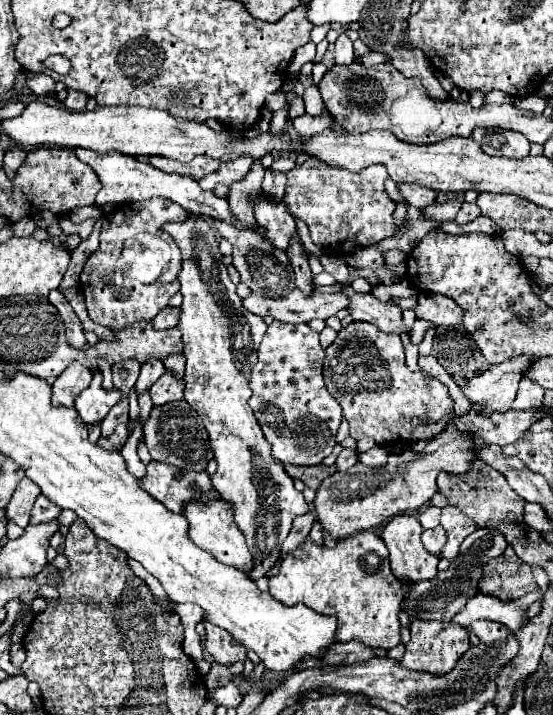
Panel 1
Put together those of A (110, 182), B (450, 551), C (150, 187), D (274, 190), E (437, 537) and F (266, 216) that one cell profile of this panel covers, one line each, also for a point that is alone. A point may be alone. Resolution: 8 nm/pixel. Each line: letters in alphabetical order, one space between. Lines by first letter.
A C
B
D
E
F

